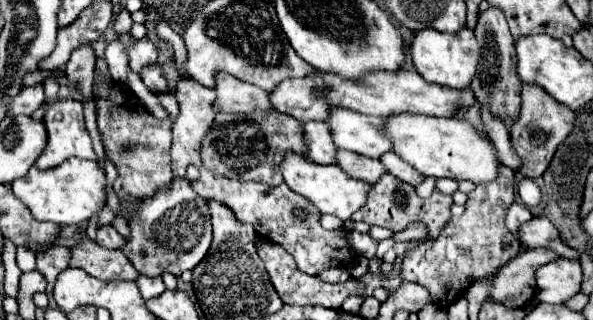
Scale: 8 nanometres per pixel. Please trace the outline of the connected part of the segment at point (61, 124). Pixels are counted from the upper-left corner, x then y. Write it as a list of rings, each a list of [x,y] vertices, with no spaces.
[[[52,78],[45,80],[44,86],[48,101],[46,104],[46,116],[44,116],[44,124],[48,128],[48,148],[36,160],[36,166],[40,170],[56,168],[58,164],[62,164],[64,160],[68,160],[72,156],[84,158],[84,160],[98,160],[98,156],[94,154],[94,148],[92,148],[90,134],[88,134],[86,124],[84,124],[84,108],[82,108],[82,104],[76,102],[76,100],[58,100],[59,85]]]

